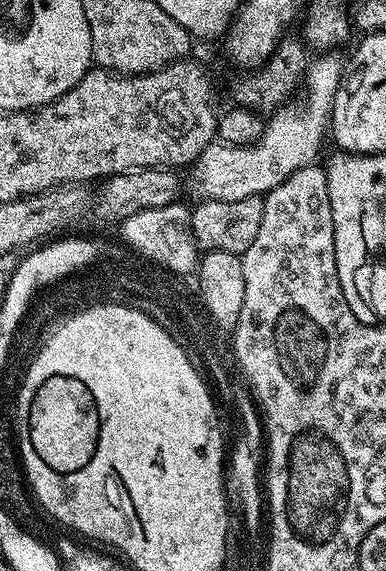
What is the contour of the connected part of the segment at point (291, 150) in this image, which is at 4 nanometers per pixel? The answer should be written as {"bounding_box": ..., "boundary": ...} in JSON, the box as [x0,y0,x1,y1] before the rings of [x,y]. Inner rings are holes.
{"bounding_box":[186,54,346,202],"boundary":[[[320,54],[311,61],[307,72],[302,77],[302,87],[298,95],[281,104],[276,111],[267,117],[264,133],[260,140],[253,144],[226,144],[214,142],[202,150],[202,154],[190,166],[192,172],[186,176],[186,188],[192,191],[193,201],[217,200],[218,202],[238,202],[238,198],[250,198],[251,196],[263,197],[274,186],[282,186],[290,174],[296,170],[302,170],[306,165],[317,159],[320,147],[324,144],[324,136],[329,135],[332,123],[332,107],[334,106],[334,94],[340,88],[340,81],[344,78],[346,64],[336,57],[336,54]]]}

